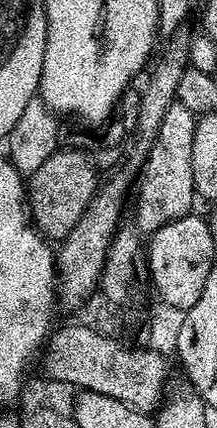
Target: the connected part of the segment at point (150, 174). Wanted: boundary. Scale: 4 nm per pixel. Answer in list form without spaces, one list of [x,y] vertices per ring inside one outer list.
[[[173,102],[170,110],[162,117],[162,126],[152,147],[147,149],[144,160],[144,173],[140,176],[140,190],[136,202],[136,221],[134,227],[141,234],[151,234],[162,230],[170,222],[189,215],[193,211],[192,203],[198,197],[194,190],[194,173],[190,162],[190,153],[194,143],[194,126],[197,113],[191,112],[179,102]]]

